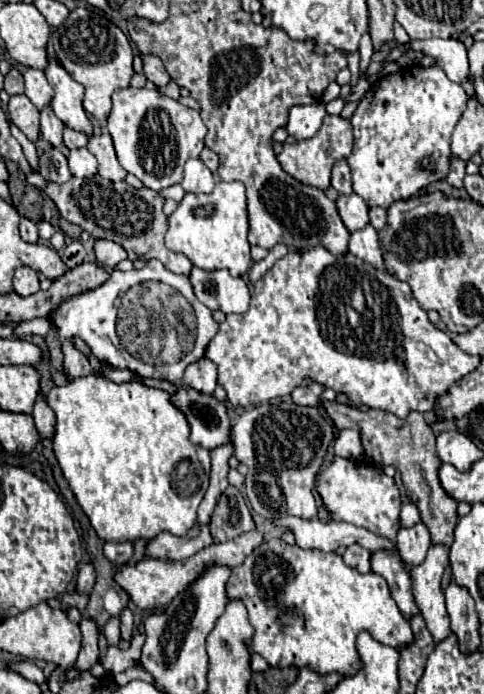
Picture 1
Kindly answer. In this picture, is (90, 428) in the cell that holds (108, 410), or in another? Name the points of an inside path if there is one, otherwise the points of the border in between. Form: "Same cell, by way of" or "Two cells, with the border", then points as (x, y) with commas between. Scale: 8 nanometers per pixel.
Same cell, by way of (103, 423)

